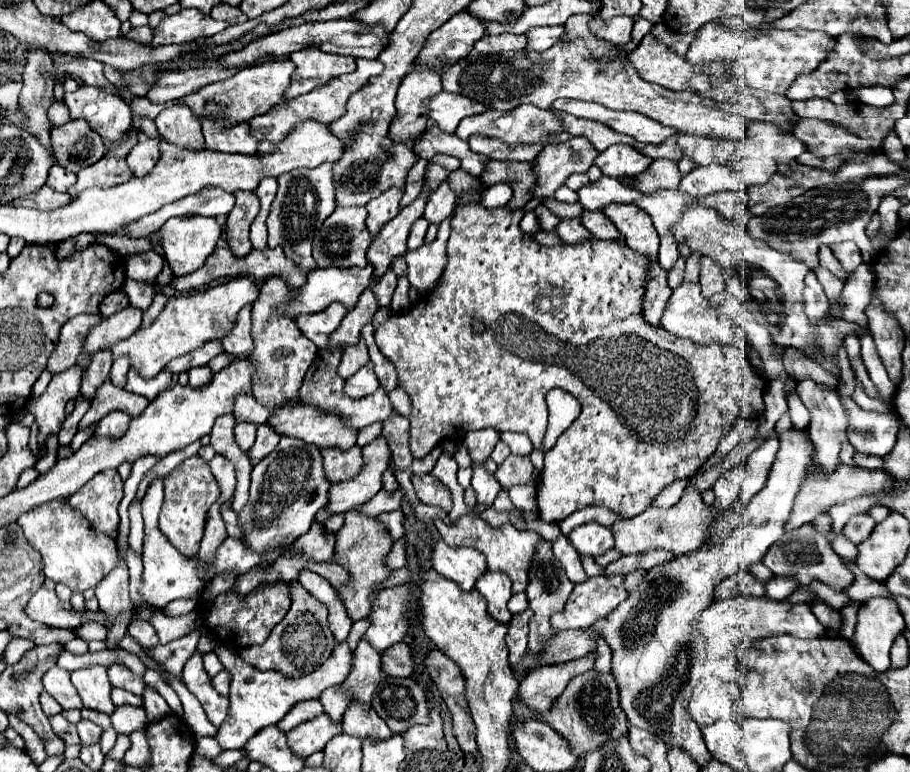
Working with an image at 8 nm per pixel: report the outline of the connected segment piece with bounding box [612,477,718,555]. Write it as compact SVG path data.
M692 477L682 499L674 507L662 509L650 505L646 511L642 511L632 519L616 521L612 525L612 533L616 539L616 549L622 555L632 555L632 553L636 555L648 549L664 549L664 551L672 551L674 555L686 555L690 551L696 551L704 543L704 539L708 539L708 523L712 523L716 517L718 517L716 509L702 503L700 491L696 489Z

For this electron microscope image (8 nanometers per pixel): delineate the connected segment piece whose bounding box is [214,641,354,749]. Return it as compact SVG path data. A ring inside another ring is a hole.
M342 641L334 647L332 655L328 657L328 661L324 665L316 667L308 675L292 679L278 671L258 671L256 667L252 667L244 659L240 659L236 651L232 651L224 645L218 645L214 649L214 653L218 655L224 669L232 677L232 681L230 681L230 707L232 709L216 733L216 739L224 749L242 749L250 737L254 737L260 729L264 729L268 725L276 725L288 713L288 709L292 705L296 705L298 701L318 699L326 687L344 683L346 675L352 671L352 659L354 659L352 649L348 647L346 641Z

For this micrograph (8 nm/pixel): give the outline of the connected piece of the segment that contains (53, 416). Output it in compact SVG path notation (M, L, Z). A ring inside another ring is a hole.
M72 365L68 371L52 375L52 381L48 383L44 395L28 401L28 411L36 417L36 423L40 427L40 443L44 443L50 433L60 431L62 421L66 417L66 401L78 397L80 393L80 377L82 371Z

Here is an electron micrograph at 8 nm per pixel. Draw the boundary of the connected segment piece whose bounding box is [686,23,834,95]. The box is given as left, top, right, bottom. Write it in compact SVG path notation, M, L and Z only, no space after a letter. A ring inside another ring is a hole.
M706 23L700 29L698 37L692 41L686 57L690 63L732 59L732 75L744 79L744 83L748 83L750 87L784 95L796 75L814 71L834 47L834 37L822 31L804 31L804 29L782 31L782 29L772 29L768 23L756 27L756 31L758 31L756 37L744 39L742 33L730 31L716 23Z

